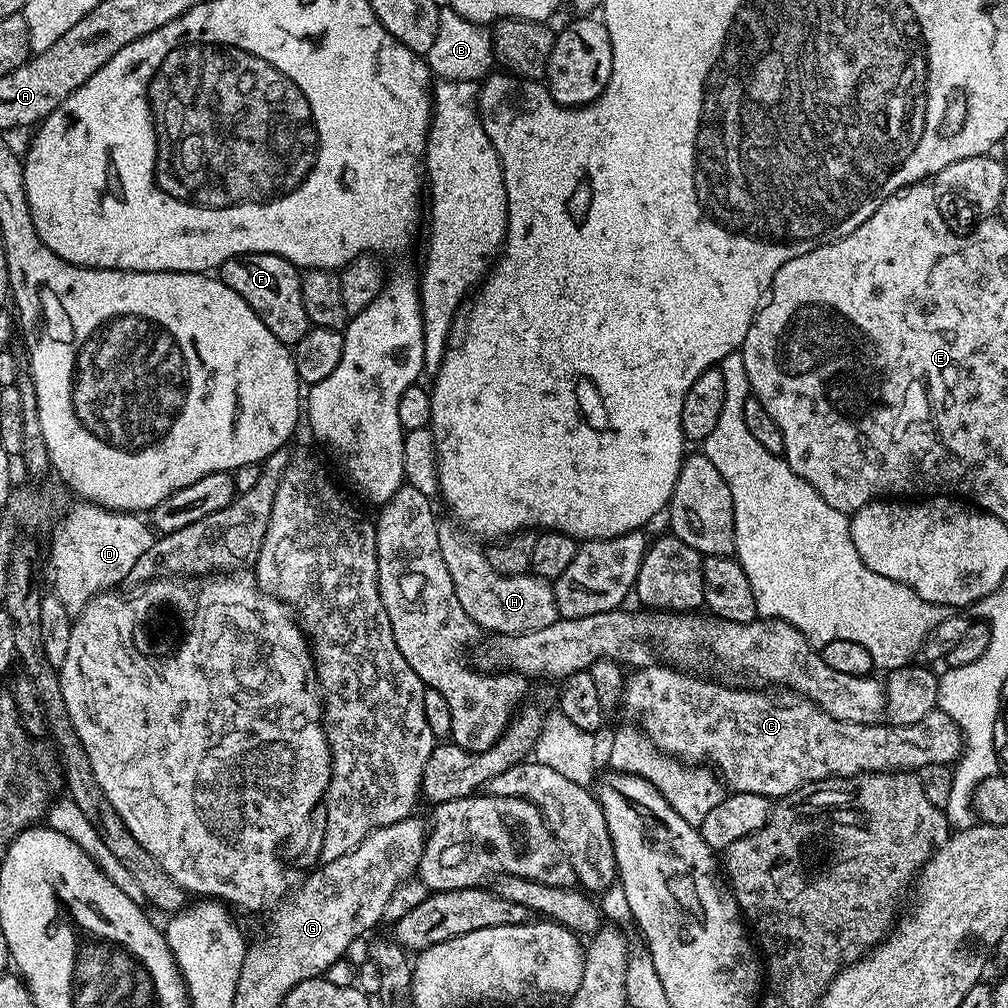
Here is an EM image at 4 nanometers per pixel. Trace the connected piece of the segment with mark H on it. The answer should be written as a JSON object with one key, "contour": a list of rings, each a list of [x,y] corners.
{"contour":[[[441,519],[436,525],[438,550],[442,554],[442,562],[446,562],[446,570],[450,570],[450,582],[454,582],[454,594],[458,594],[462,610],[470,614],[479,628],[488,634],[516,636],[519,632],[542,630],[542,626],[554,623],[558,613],[553,585],[549,581],[531,574],[498,574],[498,570],[490,566],[485,549],[472,544],[476,543],[473,537],[459,524],[448,520]]]}

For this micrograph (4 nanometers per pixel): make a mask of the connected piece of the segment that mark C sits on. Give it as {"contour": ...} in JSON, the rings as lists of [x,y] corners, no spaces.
{"contour":[[[649,662],[635,671],[624,681],[623,711],[640,720],[639,727],[644,735],[664,755],[688,766],[700,766],[707,761],[732,792],[779,798],[811,786],[817,780],[863,776],[865,772],[919,770],[927,764],[951,765],[959,760],[964,747],[960,727],[939,710],[926,714],[922,722],[913,724],[855,724],[836,720],[812,701],[805,700],[797,692],[789,692],[784,686],[731,688],[728,684],[715,684],[712,680],[691,676],[688,673],[691,671],[664,662]]]}

